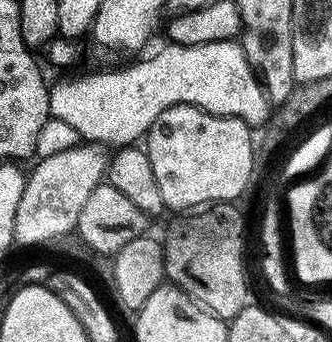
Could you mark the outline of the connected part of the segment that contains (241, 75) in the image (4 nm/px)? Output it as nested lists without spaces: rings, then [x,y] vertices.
[[[232,39],[219,41],[218,43],[208,43],[207,45],[187,45],[186,47],[178,43],[165,45],[162,51],[155,52],[150,59],[145,59],[142,63],[133,63],[130,67],[121,67],[118,71],[101,71],[98,75],[81,75],[78,79],[65,79],[62,83],[56,84],[54,82],[49,88],[49,114],[56,122],[58,119],[59,122],[66,123],[71,130],[78,131],[78,133],[85,138],[82,140],[88,141],[90,144],[110,145],[109,143],[114,143],[114,148],[117,149],[126,145],[136,144],[142,137],[148,136],[149,126],[159,117],[159,113],[163,113],[169,107],[174,107],[180,103],[186,103],[192,107],[198,107],[204,111],[209,111],[212,115],[228,115],[231,119],[242,119],[250,129],[264,128],[271,118],[271,104],[265,93],[265,88],[262,87],[262,81],[257,71],[248,63],[240,42]]]

